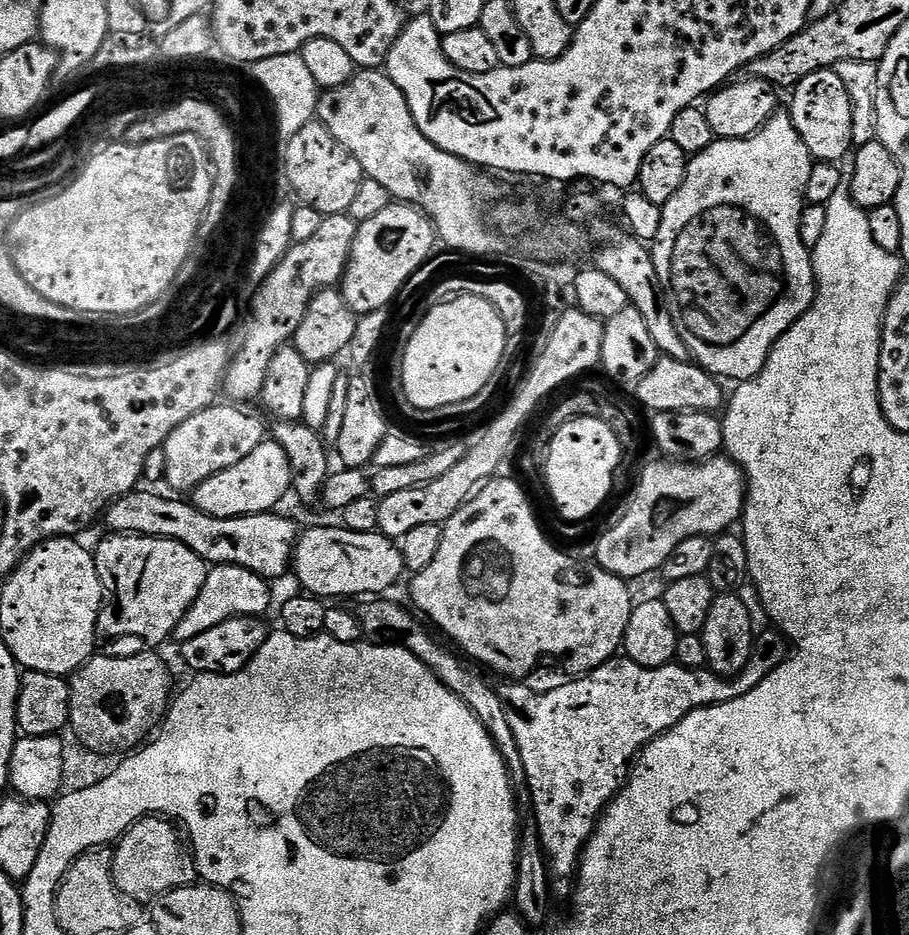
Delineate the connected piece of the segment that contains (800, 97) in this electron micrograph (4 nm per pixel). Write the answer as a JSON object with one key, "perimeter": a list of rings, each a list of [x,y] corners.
{"perimeter":[[[819,68],[814,74],[803,76],[791,89],[792,108],[790,115],[802,142],[806,142],[806,150],[810,150],[813,161],[816,162],[839,162],[847,151],[853,150],[852,131],[854,130],[854,110],[850,98],[850,91],[846,90],[835,70]]]}

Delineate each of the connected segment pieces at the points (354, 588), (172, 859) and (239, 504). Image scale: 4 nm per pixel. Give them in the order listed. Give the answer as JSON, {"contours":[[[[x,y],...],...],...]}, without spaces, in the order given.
{"contours":[[[[337,526],[337,528],[308,528],[299,533],[297,542],[296,542],[296,550],[294,553],[294,573],[296,572],[296,576],[300,579],[300,584],[305,593],[318,596],[321,598],[329,598],[328,596],[364,596],[360,598],[372,598],[377,594],[384,594],[387,588],[392,588],[396,583],[400,580],[400,575],[405,575],[406,569],[404,567],[404,559],[402,558],[402,554],[400,553],[400,546],[397,541],[390,539],[389,536],[384,535],[383,532],[377,530],[374,532],[355,532],[354,530],[350,530],[349,528],[345,528],[343,526]]],[[[150,815],[135,823],[120,837],[113,849],[112,880],[129,901],[148,904],[170,893],[191,887],[198,869],[183,837],[169,819]]],[[[265,439],[242,462],[206,478],[206,482],[199,484],[190,493],[190,502],[199,512],[210,514],[219,520],[238,518],[239,516],[253,516],[259,512],[273,511],[276,503],[292,492],[292,466],[290,458],[286,458],[286,450],[276,443],[275,439]]]]}

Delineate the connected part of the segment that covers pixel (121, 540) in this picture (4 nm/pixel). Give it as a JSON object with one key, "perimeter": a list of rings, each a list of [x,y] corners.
{"perimeter":[[[108,534],[97,548],[94,548],[96,569],[104,584],[106,607],[100,613],[99,631],[108,636],[133,636],[145,640],[145,645],[156,646],[176,631],[178,622],[190,610],[194,598],[202,590],[208,577],[209,565],[202,557],[194,554],[177,540],[162,540],[159,536],[129,536],[127,534]]]}

